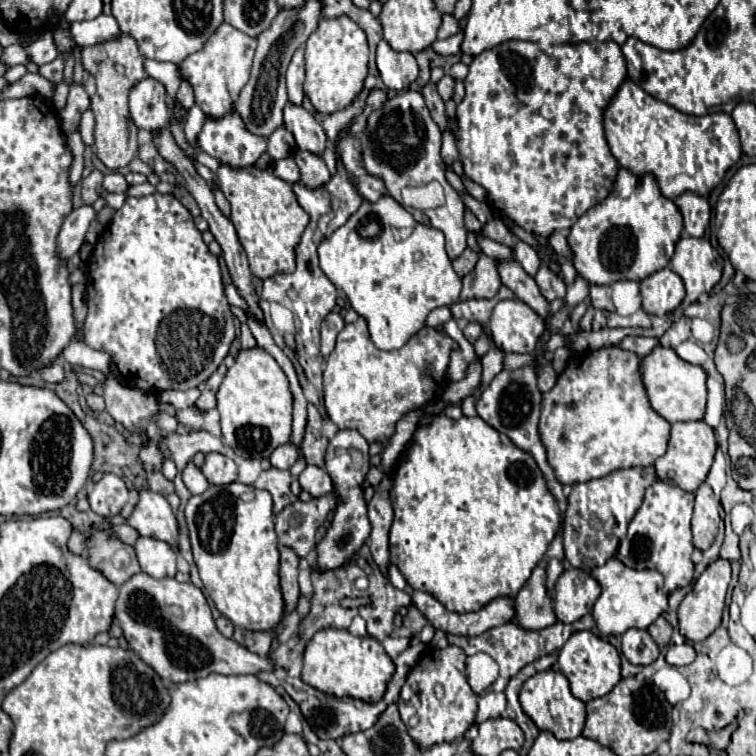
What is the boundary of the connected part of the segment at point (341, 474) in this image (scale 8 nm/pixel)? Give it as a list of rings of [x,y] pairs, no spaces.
[[[354,429],[338,431],[328,445],[326,451],[326,471],[330,473],[334,481],[336,495],[342,497],[342,503],[336,507],[332,527],[328,529],[326,537],[316,545],[316,567],[318,569],[334,569],[340,565],[346,565],[348,559],[354,557],[354,553],[366,543],[370,537],[372,525],[366,513],[366,503],[362,497],[362,483],[366,479],[366,473],[370,469],[370,453],[368,453],[368,441]]]

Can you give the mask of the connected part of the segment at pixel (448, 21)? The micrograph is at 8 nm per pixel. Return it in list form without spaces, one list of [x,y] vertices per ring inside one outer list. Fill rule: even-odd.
[[[444,15],[442,17],[442,25],[438,29],[438,39],[448,39],[448,37],[456,35],[458,29],[460,29],[458,27],[458,19],[454,15]]]

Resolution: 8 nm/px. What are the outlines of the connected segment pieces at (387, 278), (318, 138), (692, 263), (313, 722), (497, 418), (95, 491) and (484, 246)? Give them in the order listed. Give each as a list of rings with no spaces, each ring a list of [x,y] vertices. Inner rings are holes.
[[[362,203],[360,209],[328,239],[318,245],[320,269],[342,291],[350,307],[366,319],[372,343],[382,351],[400,349],[424,325],[432,309],[452,305],[462,291],[462,279],[454,273],[444,249],[444,235],[420,223],[406,241],[394,241],[388,221],[378,211],[380,203]],[[368,225],[378,225],[374,237],[364,237]]]
[[[288,103],[284,107],[284,125],[288,131],[292,131],[298,149],[316,153],[318,157],[324,155],[328,137],[312,113],[308,113],[304,107],[296,107]]]
[[[682,237],[676,243],[676,251],[670,259],[672,271],[676,275],[682,277],[684,285],[686,285],[686,301],[696,301],[702,293],[710,293],[712,287],[720,281],[722,277],[722,257],[720,253],[712,247],[710,241],[706,237]]]
[[[276,669],[272,673],[260,673],[258,675],[260,679],[268,681],[272,687],[284,687],[286,693],[298,703],[304,719],[308,721],[308,725],[312,727],[312,731],[318,735],[318,739],[342,739],[350,733],[360,733],[360,731],[366,731],[370,729],[378,719],[380,719],[380,713],[384,713],[384,709],[392,703],[398,701],[398,691],[400,687],[398,685],[390,685],[388,693],[376,701],[376,703],[366,703],[366,701],[360,701],[360,699],[352,699],[352,697],[334,697],[334,695],[326,695],[310,685],[306,685],[302,679],[292,679],[286,675],[284,669]]]
[[[534,365],[520,367],[520,369],[514,369],[514,371],[504,369],[504,371],[500,371],[500,373],[492,379],[492,383],[482,391],[480,399],[476,401],[476,407],[482,407],[482,409],[476,409],[476,411],[478,411],[478,415],[480,415],[488,425],[492,425],[496,431],[508,435],[520,449],[528,451],[528,453],[536,459],[540,471],[542,471],[544,477],[546,477],[548,489],[550,489],[552,495],[558,499],[560,509],[564,511],[564,509],[568,507],[568,501],[566,501],[566,497],[564,497],[564,493],[562,493],[562,483],[554,477],[554,471],[552,471],[552,467],[550,467],[548,461],[546,461],[546,449],[544,449],[544,445],[542,445],[542,441],[540,441],[540,433],[538,433],[540,397],[542,397],[542,393],[540,393],[540,389],[538,389],[538,385],[536,385],[536,371],[534,371]]]
[[[106,473],[98,483],[94,483],[92,491],[88,493],[88,501],[90,509],[102,517],[118,515],[128,501],[128,489],[118,475]]]
[[[484,237],[478,239],[478,249],[480,249],[484,255],[492,257],[494,261],[498,261],[498,259],[508,259],[508,257],[512,255],[512,249],[508,249],[506,245],[500,245],[500,243],[496,243],[496,241],[492,241],[492,239],[484,239]]]

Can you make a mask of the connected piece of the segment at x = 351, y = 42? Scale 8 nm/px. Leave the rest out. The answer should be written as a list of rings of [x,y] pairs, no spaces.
[[[350,17],[322,19],[306,41],[304,93],[320,113],[334,113],[348,107],[362,91],[368,75],[368,41],[364,31]]]

